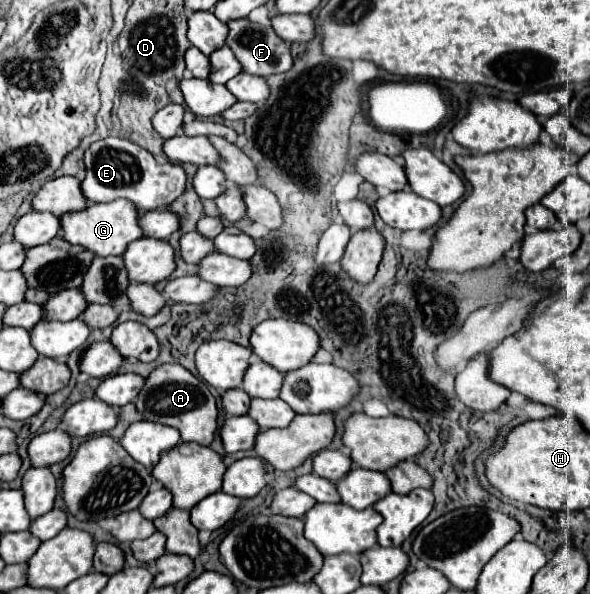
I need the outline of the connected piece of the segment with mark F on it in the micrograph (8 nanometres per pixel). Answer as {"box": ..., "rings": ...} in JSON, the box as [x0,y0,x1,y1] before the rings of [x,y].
{"box":[226,18,294,76],"rings":[[[248,18],[242,20],[232,20],[228,24],[230,34],[226,44],[232,48],[232,52],[236,54],[238,62],[242,64],[244,72],[248,74],[256,74],[256,76],[270,76],[270,74],[280,74],[280,72],[288,72],[294,64],[292,54],[288,44],[274,32],[272,26],[262,26],[256,22],[250,22]]]}

